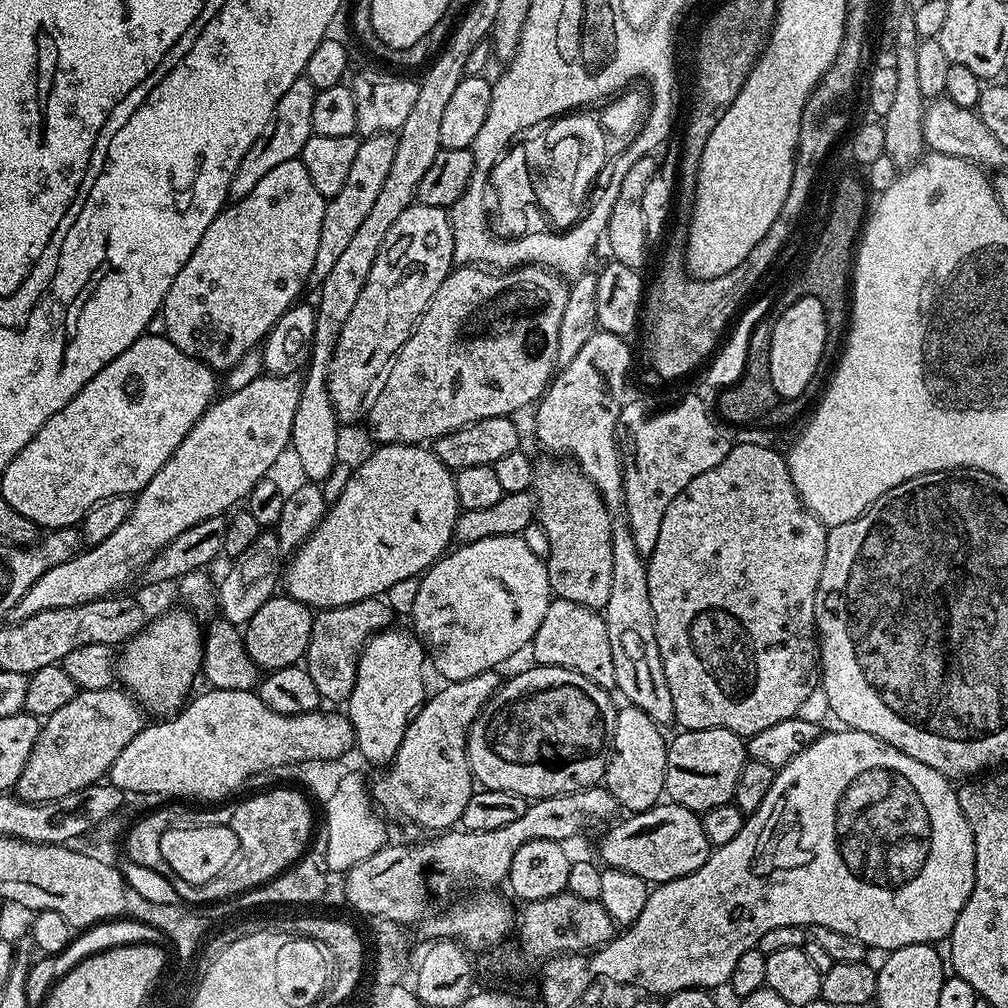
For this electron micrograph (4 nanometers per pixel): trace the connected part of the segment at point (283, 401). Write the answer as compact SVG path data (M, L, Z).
M261 374L254 378L248 386L245 386L237 392L229 391L227 394L221 395L210 407L202 414L202 418L198 418L198 422L190 430L190 434L186 434L186 438L182 438L182 446L178 446L178 450L174 450L174 454L166 462L166 466L162 466L162 470L158 470L158 474L154 474L154 478L150 478L150 482L146 482L146 486L142 491L135 493L132 501L132 509L126 518L126 522L122 522L122 526L118 526L118 530L114 530L114 534L110 534L110 538L102 538L102 542L85 547L74 558L70 558L66 562L62 562L58 566L54 566L50 570L46 570L38 578L38 582L34 582L34 586L30 586L30 590L26 590L26 594L22 594L22 598L18 598L18 602L13 606L10 613L13 621L25 620L34 614L42 614L42 610L58 610L66 606L78 606L85 604L91 600L100 600L104 596L110 596L119 593L132 579L139 577L143 573L146 565L154 559L159 552L168 545L171 540L178 538L178 534L182 534L182 530L190 530L190 526L198 526L198 522L202 522L206 518L214 518L215 516L223 517L229 510L235 509L236 504L243 501L250 494L250 490L254 490L254 486L262 479L269 475L268 472L280 460L280 455L285 451L289 451L292 442L292 427L294 426L294 410L298 410L298 398L300 397L301 381L295 375L269 375Z

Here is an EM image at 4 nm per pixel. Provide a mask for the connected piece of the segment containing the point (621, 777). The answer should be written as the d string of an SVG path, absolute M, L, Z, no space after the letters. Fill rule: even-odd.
M624 706L617 711L602 784L610 794L614 794L617 805L625 813L645 812L661 803L666 782L669 741L666 736L664 740L660 732L663 732L661 725L653 722L650 714L642 714L642 710Z

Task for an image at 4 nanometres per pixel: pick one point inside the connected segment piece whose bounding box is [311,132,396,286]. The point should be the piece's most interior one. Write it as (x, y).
(343, 213)

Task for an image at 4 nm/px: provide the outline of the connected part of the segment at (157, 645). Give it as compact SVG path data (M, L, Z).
M176 608L173 612L162 613L157 620L149 619L144 627L123 645L118 656L119 683L136 697L138 704L149 713L157 712L157 717L160 718L175 714L184 707L193 695L192 683L195 682L196 676L198 680L202 672L202 628L196 625L197 617L191 611L188 612Z

